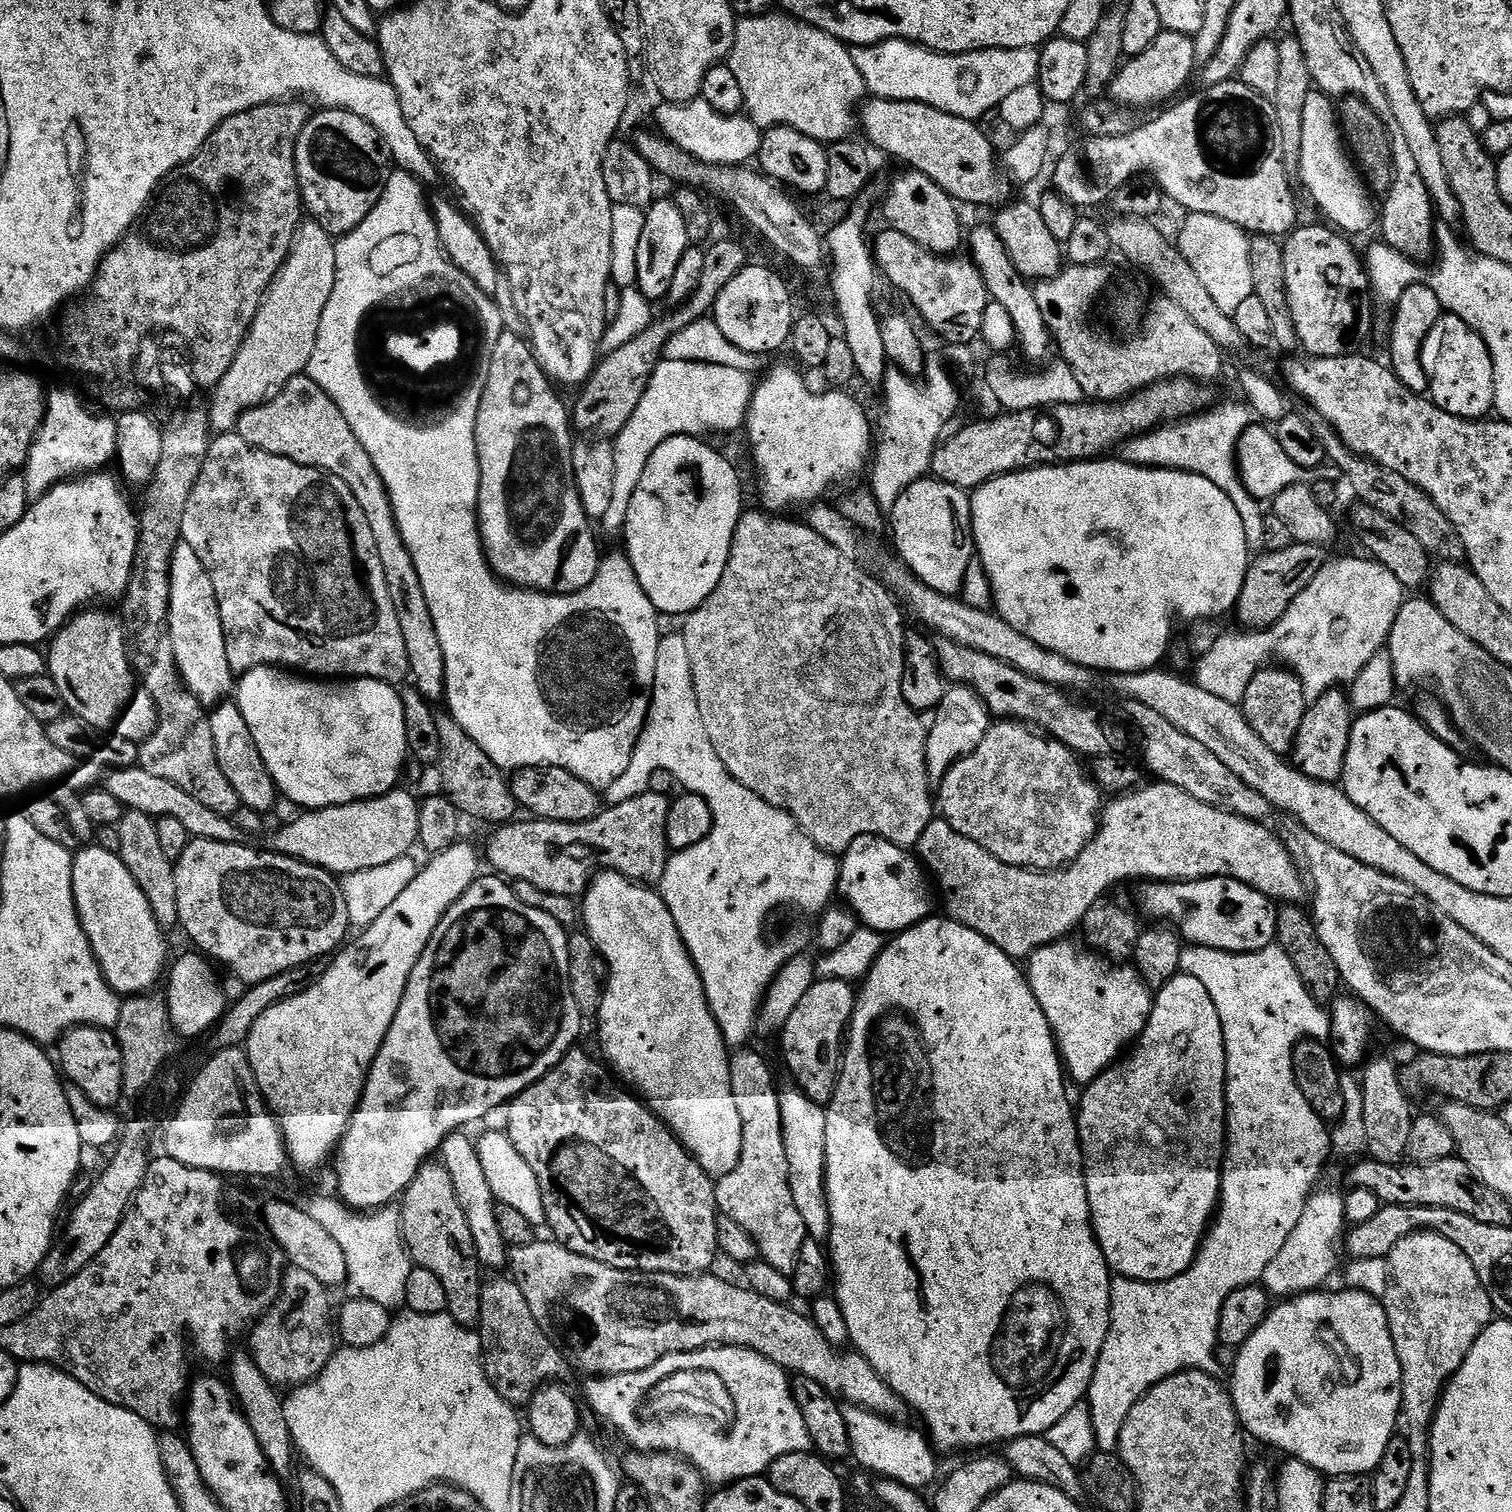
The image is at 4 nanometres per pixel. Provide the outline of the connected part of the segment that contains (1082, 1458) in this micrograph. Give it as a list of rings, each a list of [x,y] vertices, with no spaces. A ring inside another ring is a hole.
[[[1188,946],[1180,956],[1180,970],[1185,976],[1198,978],[1198,982],[1206,986],[1210,998],[1214,998],[1226,1046],[1228,1077],[1224,1083],[1224,1096],[1228,1099],[1228,1135],[1224,1173],[1220,1176],[1218,1215],[1200,1242],[1196,1260],[1185,1272],[1178,1274],[1178,1278],[1157,1284],[1125,1276],[1113,1279],[1110,1326],[1106,1342],[1098,1354],[1086,1403],[1075,1404],[1046,1433],[1048,1441],[1061,1451],[1061,1455],[1077,1466],[1085,1463],[1096,1449],[1110,1453],[1119,1449],[1122,1426],[1130,1410],[1158,1382],[1179,1372],[1189,1372],[1191,1368],[1219,1377],[1220,1365],[1224,1370],[1230,1370],[1236,1364],[1238,1350],[1220,1344],[1218,1318],[1222,1314],[1222,1302],[1226,1302],[1234,1290],[1255,1284],[1263,1277],[1266,1266],[1270,1266],[1286,1238],[1290,1238],[1294,1226],[1298,1226],[1304,1203],[1317,1187],[1316,1179],[1324,1163],[1330,1160],[1332,1138],[1329,1125],[1312,1109],[1310,1102],[1302,1098],[1302,1090],[1298,1090],[1294,1078],[1292,1052],[1299,1040],[1331,1037],[1332,1017],[1329,1009],[1309,994],[1292,959],[1278,946],[1238,953]]]

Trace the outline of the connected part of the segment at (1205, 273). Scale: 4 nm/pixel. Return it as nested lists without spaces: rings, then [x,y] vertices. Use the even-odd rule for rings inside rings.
[[[1194,212],[1183,217],[1184,225],[1180,228],[1178,247],[1180,252],[1198,270],[1198,278],[1206,285],[1206,291],[1214,298],[1215,304],[1224,312],[1238,310],[1239,304],[1252,294],[1250,278],[1250,246],[1249,233],[1243,228],[1234,226],[1234,222],[1226,222],[1222,218],[1214,218],[1210,214]]]

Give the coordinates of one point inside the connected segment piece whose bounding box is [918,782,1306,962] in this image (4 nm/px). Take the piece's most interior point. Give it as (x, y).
(1156, 833)

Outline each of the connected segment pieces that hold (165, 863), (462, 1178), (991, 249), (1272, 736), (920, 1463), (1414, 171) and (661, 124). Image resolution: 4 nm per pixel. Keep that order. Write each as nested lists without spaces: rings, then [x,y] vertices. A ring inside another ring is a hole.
[[[125,811],[118,827],[122,838],[119,856],[126,870],[130,870],[130,874],[134,874],[134,882],[142,886],[142,894],[146,894],[146,902],[150,902],[150,910],[154,910],[154,918],[160,923],[160,927],[165,930],[171,930],[172,927],[175,929],[180,923],[176,870],[174,861],[166,858],[166,853],[162,850],[156,820],[141,812]]]
[[[464,1130],[452,1132],[445,1138],[438,1156],[444,1169],[450,1174],[450,1182],[454,1182],[454,1194],[458,1194],[458,1202],[466,1214],[466,1222],[470,1222],[470,1234],[474,1238],[481,1269],[507,1269],[510,1264],[510,1245],[502,1238],[502,1229],[498,1226],[498,1201],[494,1190],[490,1190],[490,1181],[486,1178],[482,1158],[476,1149],[477,1141],[471,1140],[468,1134]]]
[[[995,227],[971,229],[966,240],[966,248],[969,248],[970,259],[975,264],[976,269],[984,275],[984,285],[988,288],[988,295],[995,303],[1004,304],[1006,311],[1010,313],[1010,318],[1014,318],[1014,326],[1018,337],[1019,351],[1024,351],[1024,356],[1028,360],[1049,359],[1048,344],[1050,348],[1050,333],[1048,325],[1044,323],[1042,310],[1038,310],[1035,291],[1030,290],[1029,281],[1021,276],[1020,271],[1013,266],[1008,257],[1006,246],[998,238]],[[1000,280],[1008,280],[1008,288]]]
[[[1284,666],[1260,668],[1258,674],[1250,678],[1242,701],[1244,717],[1250,726],[1254,726],[1254,734],[1258,734],[1258,738],[1262,738],[1270,750],[1283,757],[1287,757],[1296,744],[1298,726],[1302,726],[1302,718],[1308,706],[1309,701],[1304,698],[1300,679]]]
[[[848,1406],[844,1408],[846,1430],[850,1430],[851,1455],[864,1468],[877,1472],[877,1477],[894,1482],[902,1482],[902,1486],[924,1490],[927,1484],[935,1485],[937,1453],[934,1451],[927,1435],[923,1431],[915,1432],[904,1422],[888,1420],[865,1408]]]
[[[1393,123],[1387,125],[1388,135],[1392,141],[1392,182],[1387,185],[1388,197],[1384,200],[1384,208],[1378,212],[1378,232],[1382,235],[1383,243],[1394,250],[1407,256],[1409,260],[1423,262],[1428,255],[1433,255],[1434,241],[1436,238],[1437,217],[1434,215],[1430,190],[1426,190],[1426,182],[1422,179],[1421,172],[1406,143],[1402,130]]]
[[[703,98],[686,104],[660,102],[654,112],[655,127],[672,144],[707,164],[742,166],[753,161],[760,152],[763,133],[746,116],[724,116]]]

